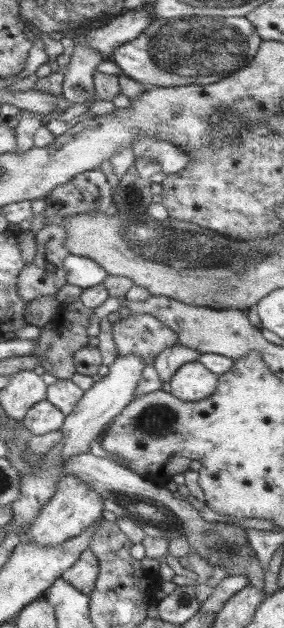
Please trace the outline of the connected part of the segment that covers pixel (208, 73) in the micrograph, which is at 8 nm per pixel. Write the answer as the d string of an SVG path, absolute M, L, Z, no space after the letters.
M231 16L221 17L178 17L154 19L130 42L114 48L114 62L127 77L141 82L145 86L170 88L178 86L210 85L230 76L233 72L250 66L250 62L259 50L263 37L252 26L250 19Z

